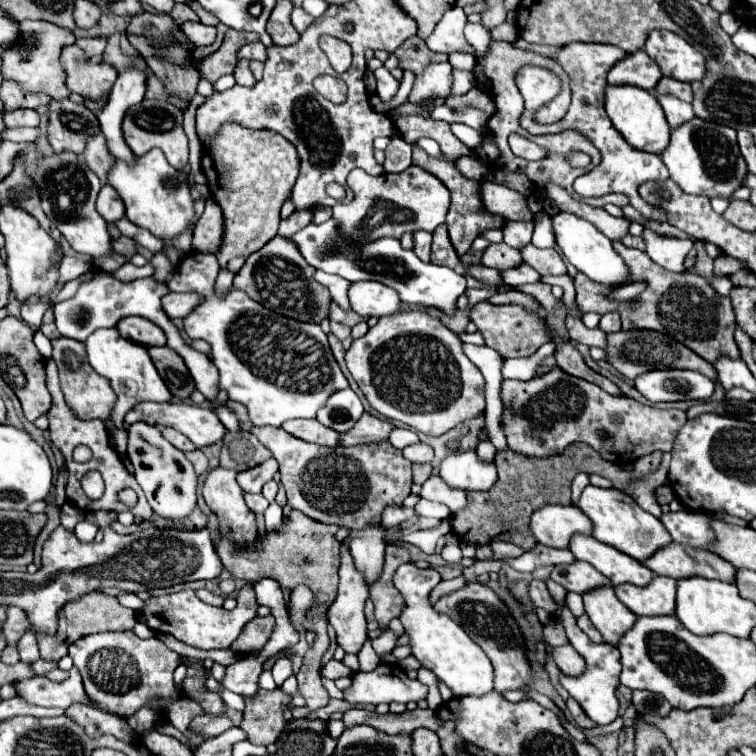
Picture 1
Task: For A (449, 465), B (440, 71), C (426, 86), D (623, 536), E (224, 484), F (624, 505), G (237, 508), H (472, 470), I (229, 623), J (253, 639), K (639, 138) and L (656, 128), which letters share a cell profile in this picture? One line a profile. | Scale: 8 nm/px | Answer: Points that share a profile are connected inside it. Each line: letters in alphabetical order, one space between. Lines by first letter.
A H
B C
D F
E G
I
J
K L

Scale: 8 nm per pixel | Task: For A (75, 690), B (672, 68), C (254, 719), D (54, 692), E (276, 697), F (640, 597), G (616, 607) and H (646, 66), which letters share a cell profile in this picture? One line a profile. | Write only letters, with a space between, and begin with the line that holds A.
A D
B
C E
F
G
H

